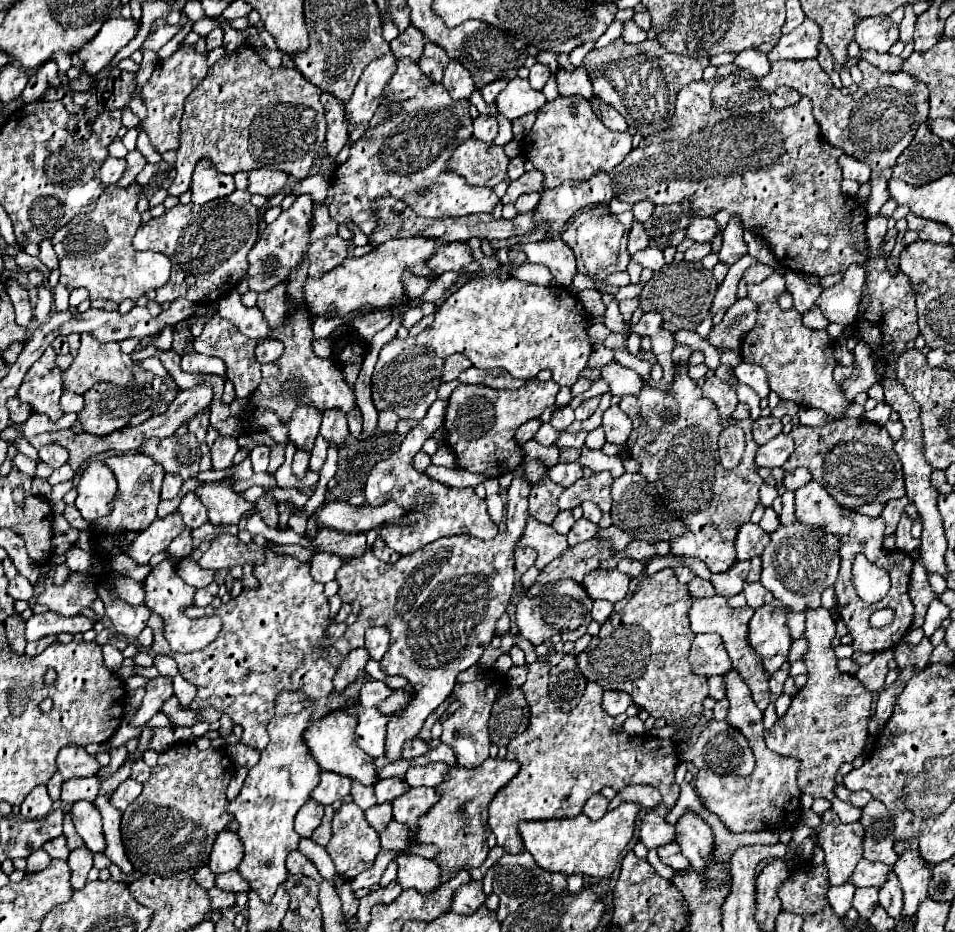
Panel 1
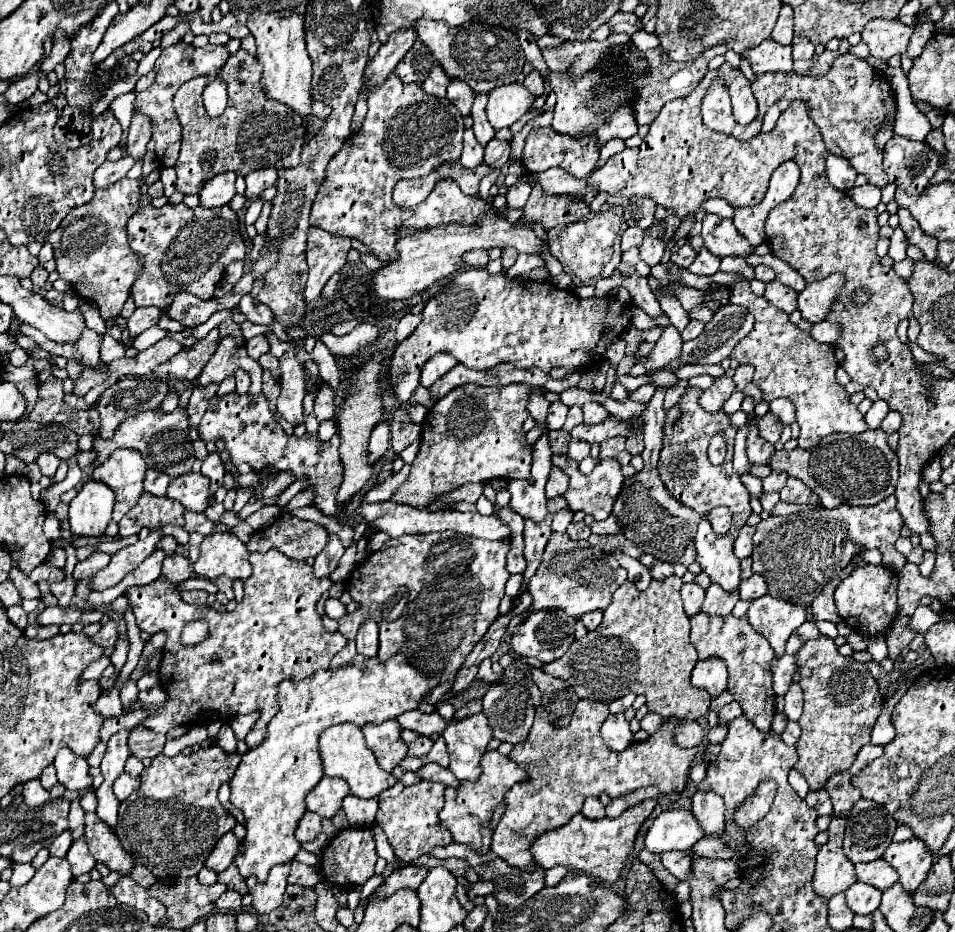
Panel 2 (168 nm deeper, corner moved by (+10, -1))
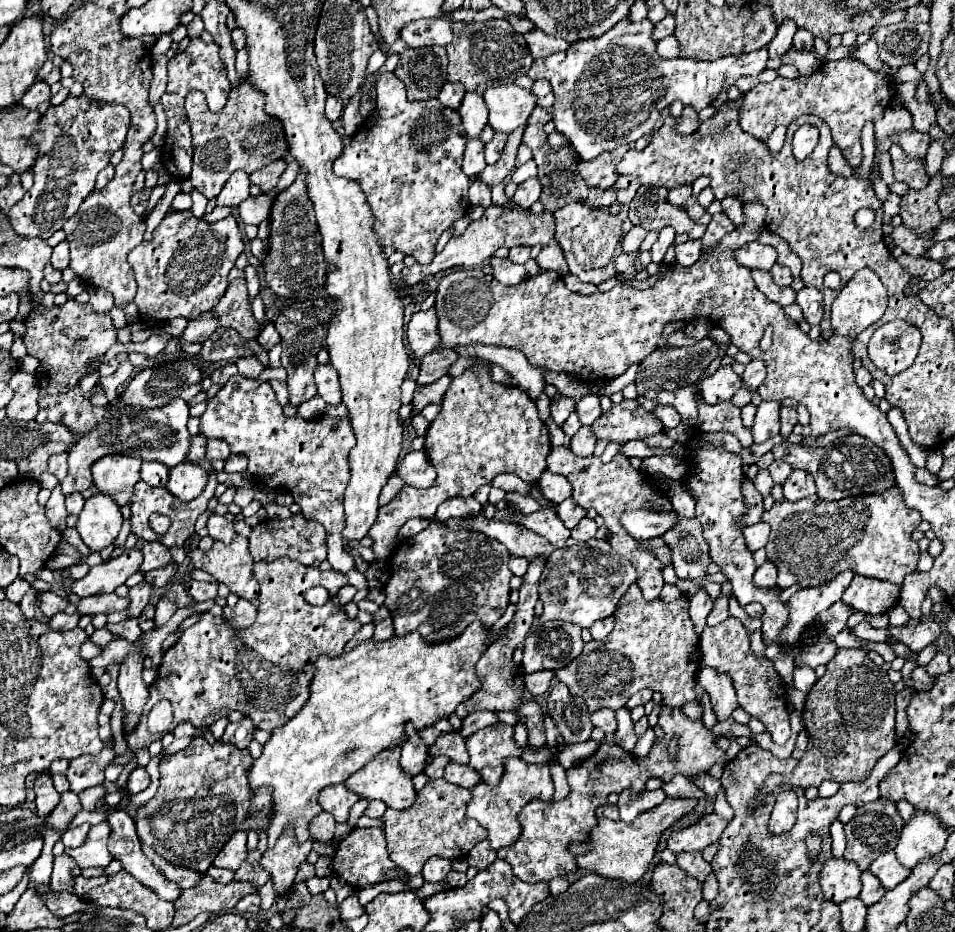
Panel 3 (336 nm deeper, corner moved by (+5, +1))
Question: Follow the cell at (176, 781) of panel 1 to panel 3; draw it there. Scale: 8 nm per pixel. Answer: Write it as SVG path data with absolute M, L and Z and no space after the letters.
M194 737L184 751L164 757L160 763L160 789L148 805L138 809L138 815L134 817L140 841L154 847L156 853L172 865L206 873L214 857L236 831L268 831L268 817L272 815L272 789L264 787L252 793L252 789L248 789L248 765L252 765L252 757L246 749L240 751L236 745L220 741L210 745L204 737Z

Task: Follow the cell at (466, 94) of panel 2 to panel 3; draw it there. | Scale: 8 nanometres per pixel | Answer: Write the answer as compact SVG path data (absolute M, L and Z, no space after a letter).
M466 93L460 107L460 117L462 117L466 137L480 139L484 127L488 125L488 107L484 105L484 97L478 93Z

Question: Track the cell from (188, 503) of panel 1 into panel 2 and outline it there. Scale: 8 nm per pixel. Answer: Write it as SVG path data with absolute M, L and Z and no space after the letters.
M185 509L183 519L185 519L183 529L185 529L185 531L189 531L189 533L209 535L209 533L211 533L211 529L213 529L213 521L209 521L203 513L193 513L193 511L187 511L187 509Z

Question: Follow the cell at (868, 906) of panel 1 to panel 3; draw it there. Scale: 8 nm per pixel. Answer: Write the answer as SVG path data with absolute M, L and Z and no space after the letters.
M862 871L862 877L860 877L860 881L862 881L862 893L860 893L860 899L866 903L866 905L872 905L872 903L876 903L876 901L880 901L880 897L884 895L884 887L882 887L882 883L878 881L878 877L872 873L872 871Z

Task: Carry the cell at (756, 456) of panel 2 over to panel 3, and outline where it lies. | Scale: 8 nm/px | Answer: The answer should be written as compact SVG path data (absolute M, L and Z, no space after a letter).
M762 401L754 419L752 435L754 443L764 443L766 439L780 433L780 403L778 401Z

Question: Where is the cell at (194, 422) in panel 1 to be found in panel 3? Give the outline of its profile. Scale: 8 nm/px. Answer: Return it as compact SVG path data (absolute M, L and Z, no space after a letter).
M226 363L226 365L222 365L222 367L218 367L214 373L212 373L212 383L220 383L220 385L224 385L232 375L236 375L238 373L238 369L236 369L236 365L234 363Z

